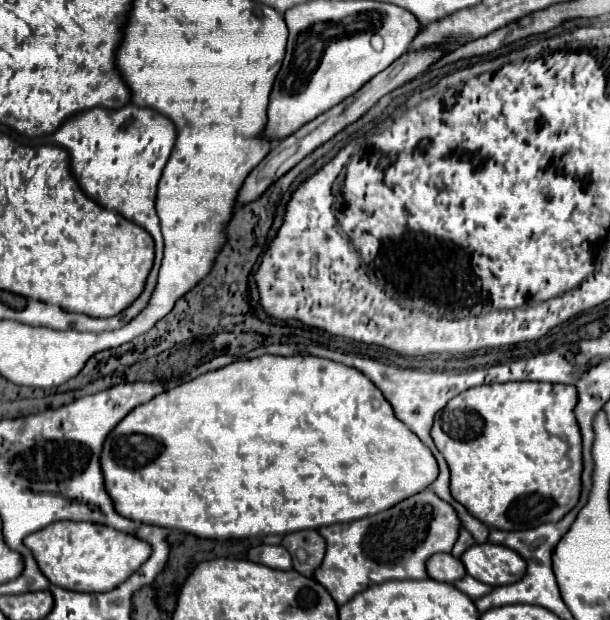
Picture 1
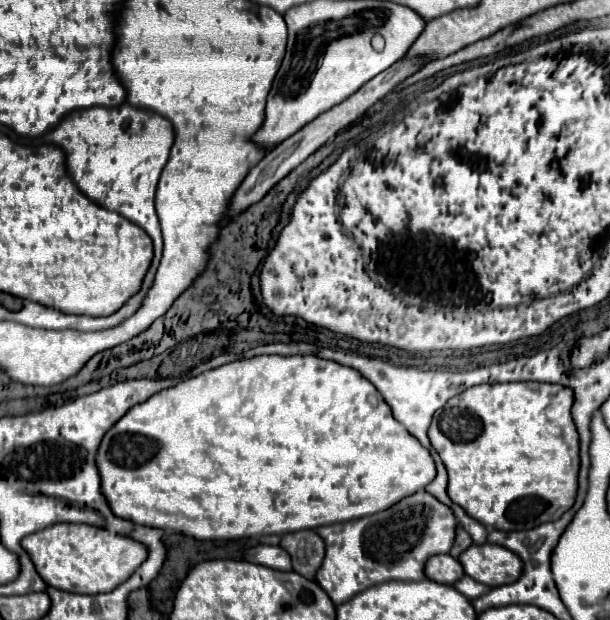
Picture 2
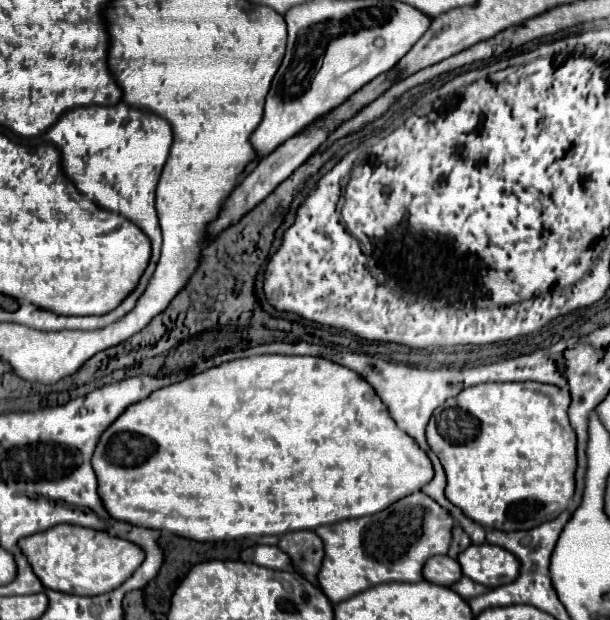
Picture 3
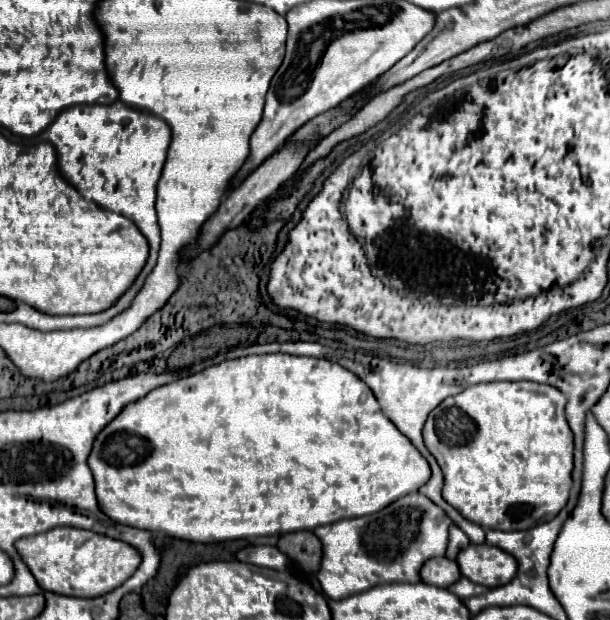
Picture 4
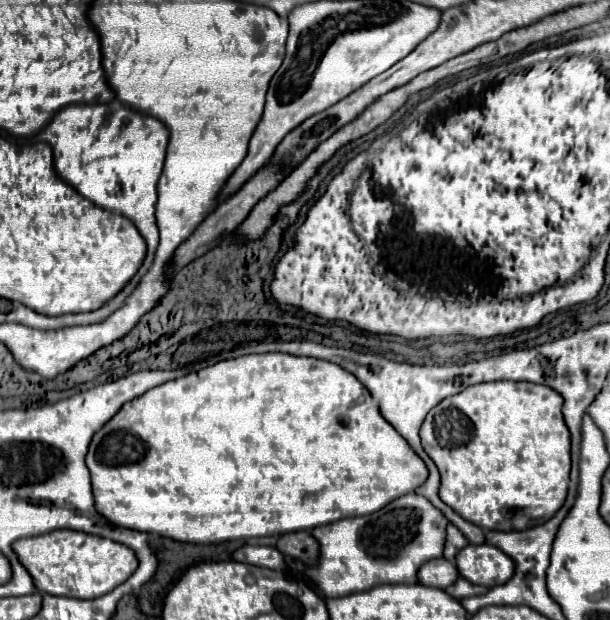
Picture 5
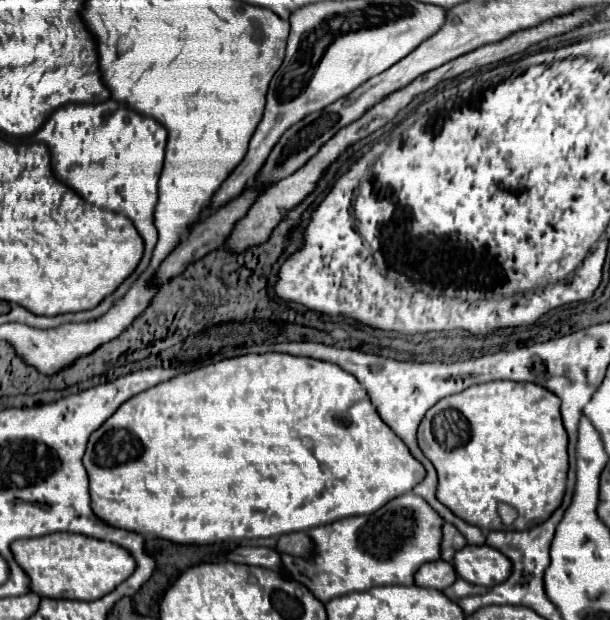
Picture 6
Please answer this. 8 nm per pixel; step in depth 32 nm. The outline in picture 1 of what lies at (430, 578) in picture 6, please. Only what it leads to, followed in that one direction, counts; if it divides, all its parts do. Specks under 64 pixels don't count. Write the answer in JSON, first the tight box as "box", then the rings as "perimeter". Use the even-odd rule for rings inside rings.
{"box":[426,554,466,584],"perimeter":[[[452,554],[432,556],[426,564],[426,572],[432,580],[440,580],[440,582],[448,582],[448,584],[454,584],[456,580],[466,576],[462,562],[458,558],[454,558]]]}

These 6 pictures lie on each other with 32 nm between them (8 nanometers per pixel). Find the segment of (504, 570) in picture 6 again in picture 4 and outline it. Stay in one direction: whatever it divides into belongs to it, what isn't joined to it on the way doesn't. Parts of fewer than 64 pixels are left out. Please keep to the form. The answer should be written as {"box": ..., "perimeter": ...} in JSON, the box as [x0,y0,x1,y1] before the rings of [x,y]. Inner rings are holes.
{"box":[456,544,516,588],"perimeter":[[[470,544],[460,550],[456,562],[460,564],[462,576],[488,588],[508,584],[508,580],[516,576],[516,560],[504,550],[488,544]]]}

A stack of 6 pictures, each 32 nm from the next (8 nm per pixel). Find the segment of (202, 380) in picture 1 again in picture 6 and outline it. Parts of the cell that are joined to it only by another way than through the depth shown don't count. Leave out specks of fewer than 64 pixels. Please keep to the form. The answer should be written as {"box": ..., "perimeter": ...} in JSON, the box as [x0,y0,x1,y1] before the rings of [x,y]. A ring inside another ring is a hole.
{"box":[82,352,426,544],"perimeter":[[[280,352],[226,358],[216,364],[192,370],[188,374],[174,376],[132,396],[96,432],[92,432],[86,444],[82,464],[90,480],[92,510],[100,520],[104,520],[112,528],[132,530],[144,536],[156,536],[174,544],[216,544],[244,538],[270,538],[330,524],[346,516],[370,514],[382,508],[388,500],[410,492],[426,476],[424,466],[408,452],[406,444],[380,420],[370,398],[352,374],[344,372],[342,368],[330,362]]]}

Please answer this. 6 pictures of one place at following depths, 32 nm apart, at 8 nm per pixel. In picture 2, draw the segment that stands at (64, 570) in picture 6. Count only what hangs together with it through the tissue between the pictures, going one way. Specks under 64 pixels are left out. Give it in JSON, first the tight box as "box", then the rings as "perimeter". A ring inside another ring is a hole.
{"box":[20,524,146,594],"perimeter":[[[54,524],[20,540],[40,578],[58,590],[74,594],[102,594],[120,586],[146,560],[146,546],[106,528],[86,524]]]}

